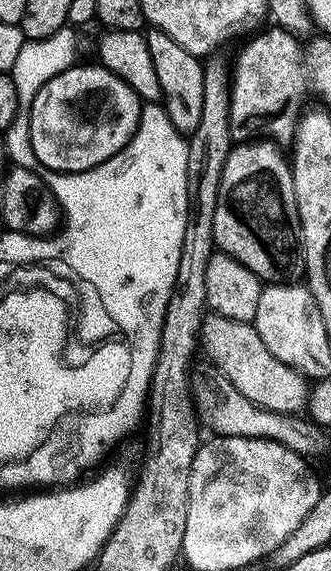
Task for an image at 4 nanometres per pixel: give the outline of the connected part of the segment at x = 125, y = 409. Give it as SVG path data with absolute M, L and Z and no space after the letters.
M147 102L142 105L139 125L131 135L131 141L113 158L101 162L84 172L54 172L43 168L41 175L55 201L59 204L61 227L50 238L46 236L18 237L19 252L24 261L51 262L56 260L64 264L76 281L93 286L109 310L116 331L124 338L124 349L129 358L125 382L121 393L114 397L110 405L100 409L69 412L62 416L49 435L31 452L36 459L42 454L50 454L45 462L25 460L20 463L23 490L68 487L80 481L87 470L97 465L109 452L109 448L125 439L145 416L149 396L146 391L138 394L137 400L131 396L137 378L141 377L143 385L149 386L155 373L155 364L159 358L160 340L163 333L165 310L169 298L175 295L177 262L181 262L181 238L185 238L187 221L187 146L189 140L169 122L162 103Z

